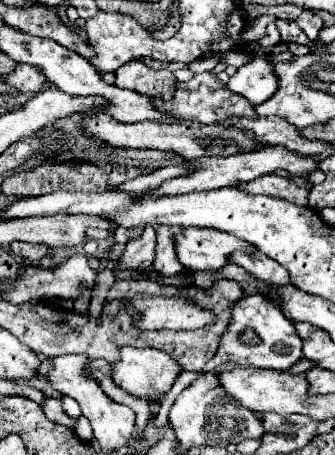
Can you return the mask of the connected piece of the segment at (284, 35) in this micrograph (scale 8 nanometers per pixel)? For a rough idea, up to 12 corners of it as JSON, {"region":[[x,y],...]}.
{"region":[[275,21],[283,43],[309,45],[309,37],[295,21]]}

